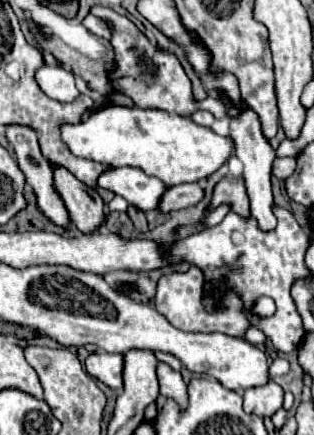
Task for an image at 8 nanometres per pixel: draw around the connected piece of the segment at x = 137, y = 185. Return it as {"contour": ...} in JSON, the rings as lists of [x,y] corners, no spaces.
{"contour":[[[109,168],[97,178],[97,186],[123,196],[135,208],[149,212],[157,210],[165,184],[153,176],[147,176],[139,168]]]}

